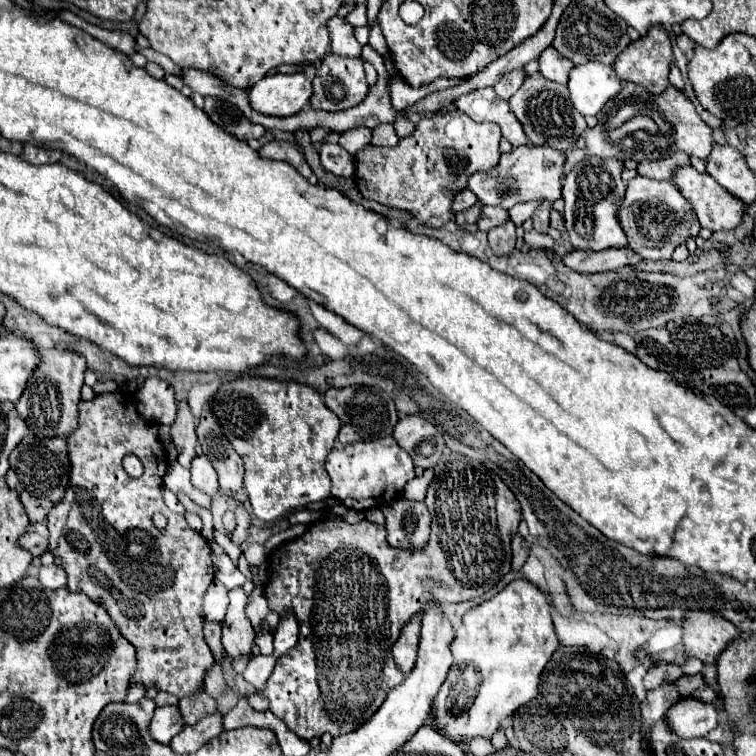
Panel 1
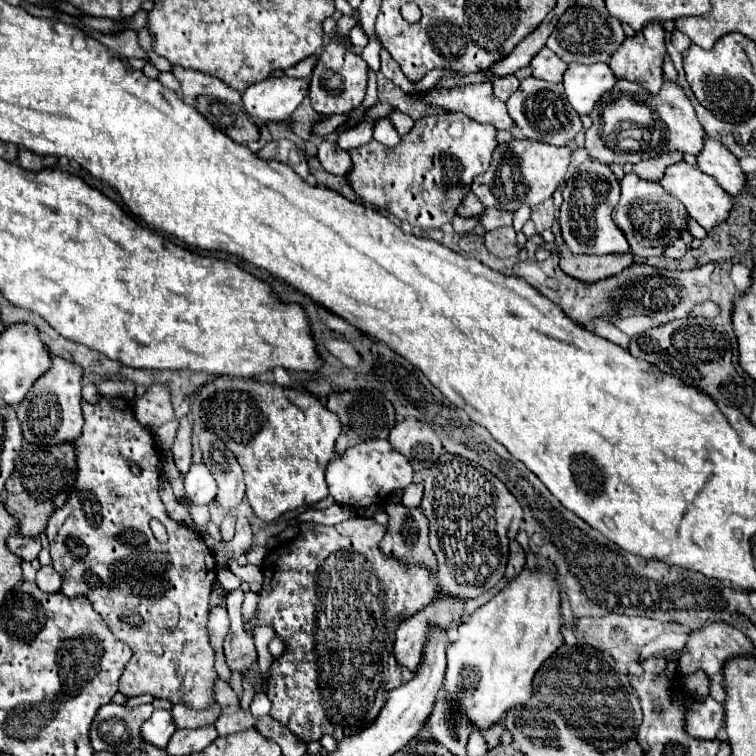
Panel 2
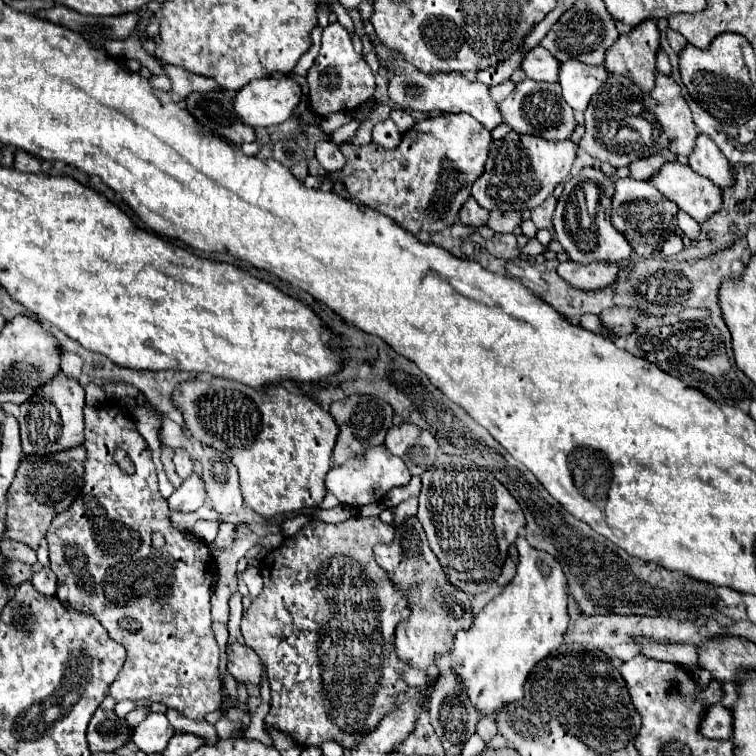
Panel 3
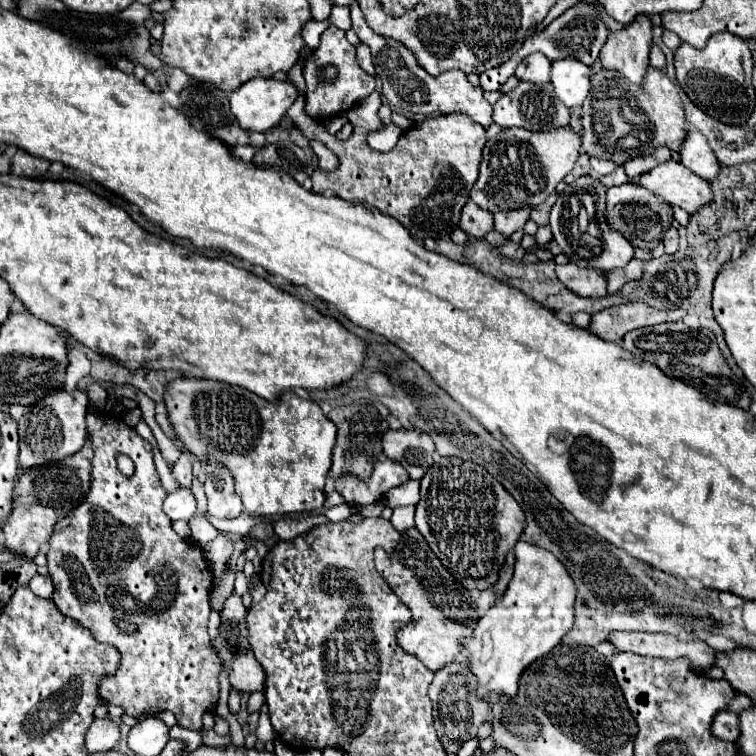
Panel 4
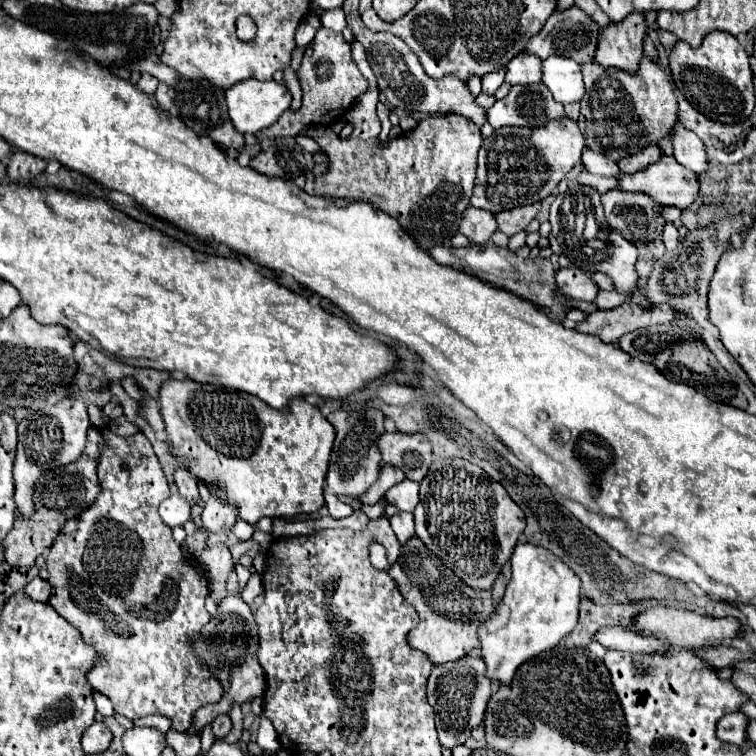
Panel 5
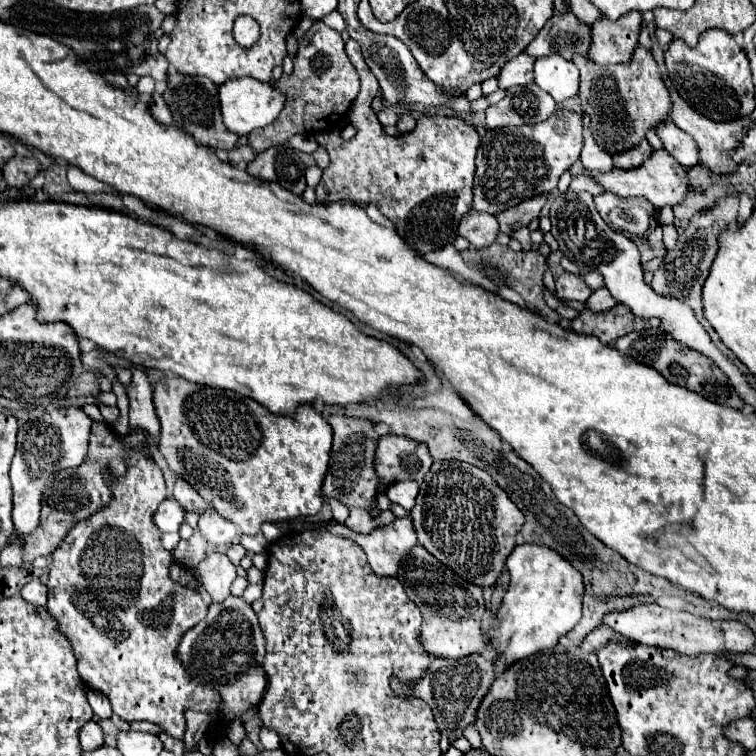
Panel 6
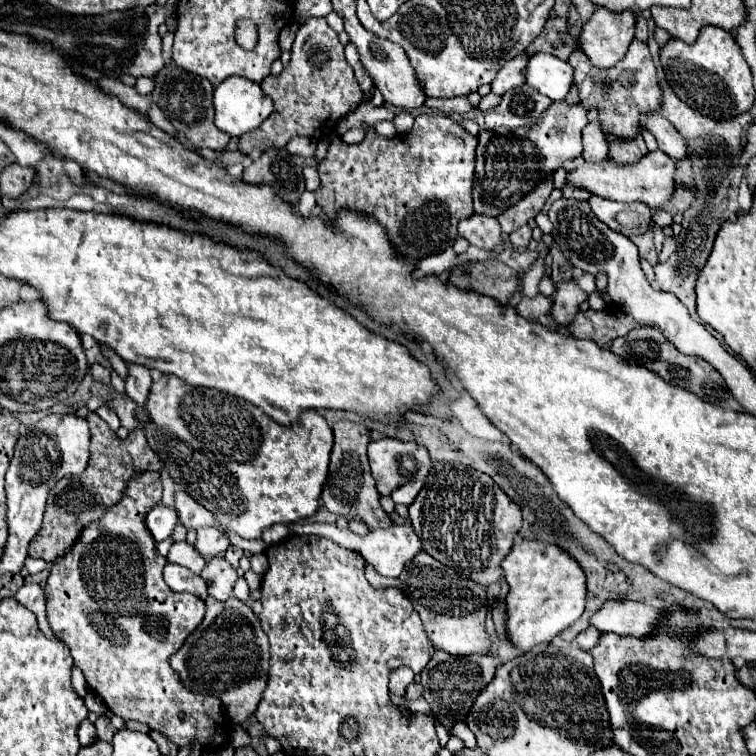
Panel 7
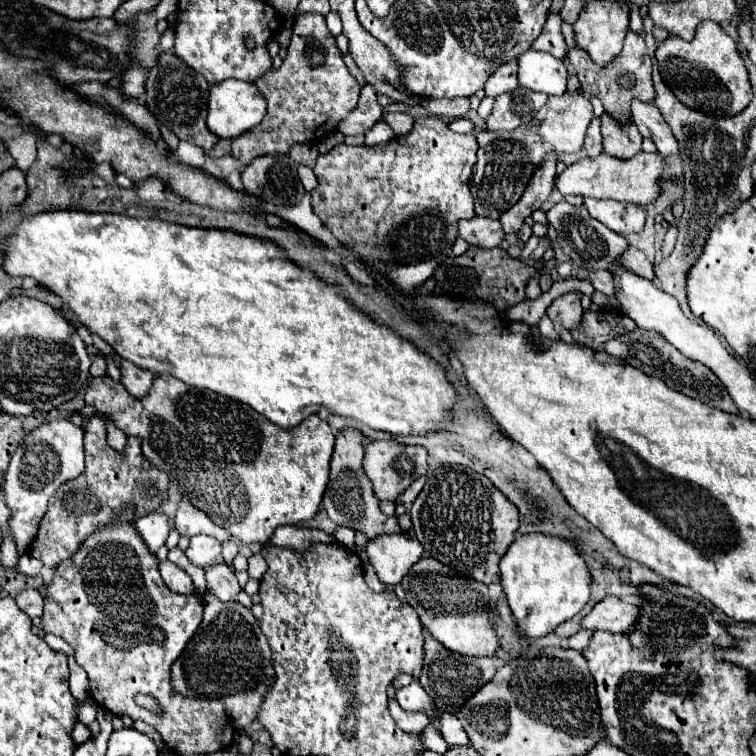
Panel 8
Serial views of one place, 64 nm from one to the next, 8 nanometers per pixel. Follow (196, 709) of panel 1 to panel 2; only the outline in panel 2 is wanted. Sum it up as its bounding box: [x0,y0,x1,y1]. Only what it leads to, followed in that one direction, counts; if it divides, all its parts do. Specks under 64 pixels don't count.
[172,704,220,728]

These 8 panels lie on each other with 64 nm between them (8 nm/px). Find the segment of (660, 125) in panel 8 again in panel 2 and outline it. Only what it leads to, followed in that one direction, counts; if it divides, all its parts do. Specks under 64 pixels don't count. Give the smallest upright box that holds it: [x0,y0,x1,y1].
[698,138,746,196]

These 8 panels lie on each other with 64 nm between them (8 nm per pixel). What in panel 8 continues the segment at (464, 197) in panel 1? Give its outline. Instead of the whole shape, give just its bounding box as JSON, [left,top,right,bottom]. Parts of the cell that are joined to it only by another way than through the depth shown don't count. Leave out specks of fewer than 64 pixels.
[460,216,504,248]

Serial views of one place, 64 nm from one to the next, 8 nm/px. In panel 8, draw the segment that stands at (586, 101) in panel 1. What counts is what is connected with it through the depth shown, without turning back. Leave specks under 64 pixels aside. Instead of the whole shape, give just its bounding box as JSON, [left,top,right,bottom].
[518,50,568,96]

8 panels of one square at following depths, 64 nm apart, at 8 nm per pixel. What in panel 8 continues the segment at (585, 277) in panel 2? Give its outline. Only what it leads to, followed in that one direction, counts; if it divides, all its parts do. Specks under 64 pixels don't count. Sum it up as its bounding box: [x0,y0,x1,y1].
[546,292,584,330]

